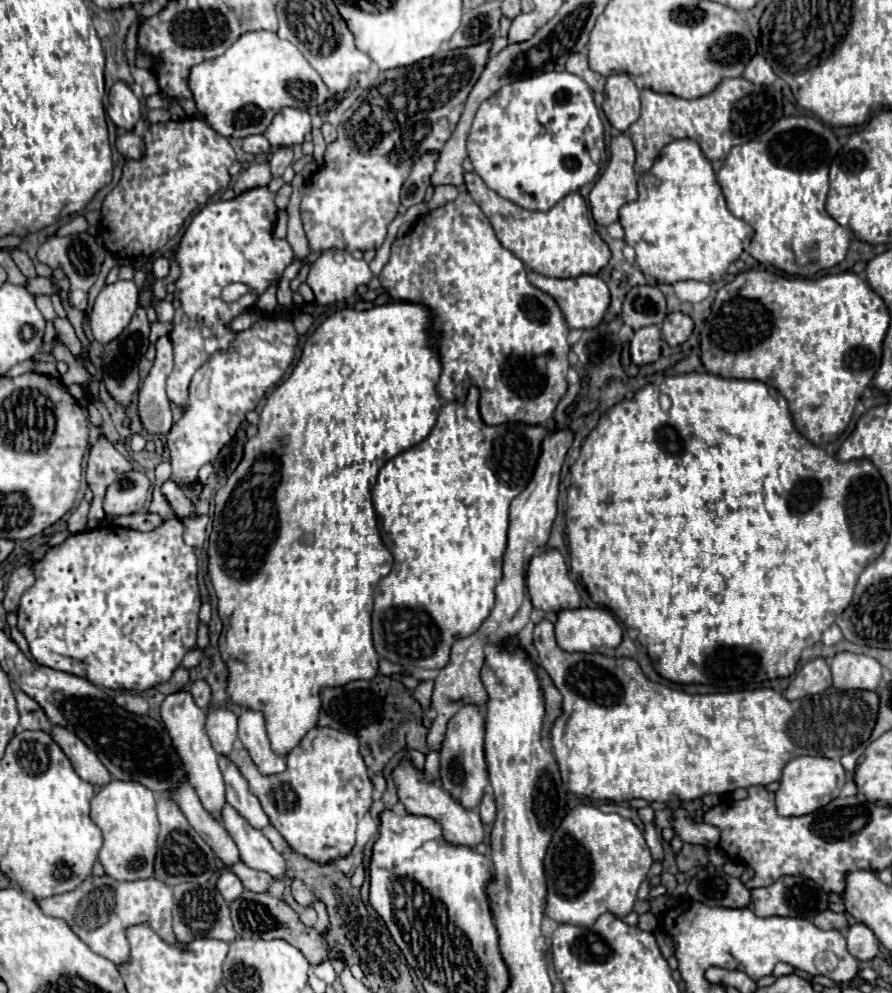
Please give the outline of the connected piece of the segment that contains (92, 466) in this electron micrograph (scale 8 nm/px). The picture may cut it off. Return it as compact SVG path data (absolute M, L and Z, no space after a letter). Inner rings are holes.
M98 435L96 443L90 447L88 465L86 465L86 481L94 493L94 499L90 505L88 529L96 529L104 519L102 495L106 487L112 481L120 479L120 475L124 475L130 469L132 469L132 463L126 457L122 457L104 435Z

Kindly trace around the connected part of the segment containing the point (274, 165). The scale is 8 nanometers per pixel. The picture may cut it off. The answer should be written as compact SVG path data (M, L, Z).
M282 147L278 151L272 153L272 159L270 159L270 171L272 171L272 177L282 177L284 169L292 165L292 151L288 147Z

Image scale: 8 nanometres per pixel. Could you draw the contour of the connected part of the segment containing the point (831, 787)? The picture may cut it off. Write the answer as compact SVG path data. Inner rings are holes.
M796 757L792 759L782 773L780 789L776 791L776 807L782 817L800 817L814 813L820 807L826 807L834 797L838 797L842 787L844 767L836 759L826 757Z

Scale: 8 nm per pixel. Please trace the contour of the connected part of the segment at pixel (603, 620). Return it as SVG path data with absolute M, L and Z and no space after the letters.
M605 608L566 609L558 613L556 641L568 653L606 653L620 645L622 629Z

